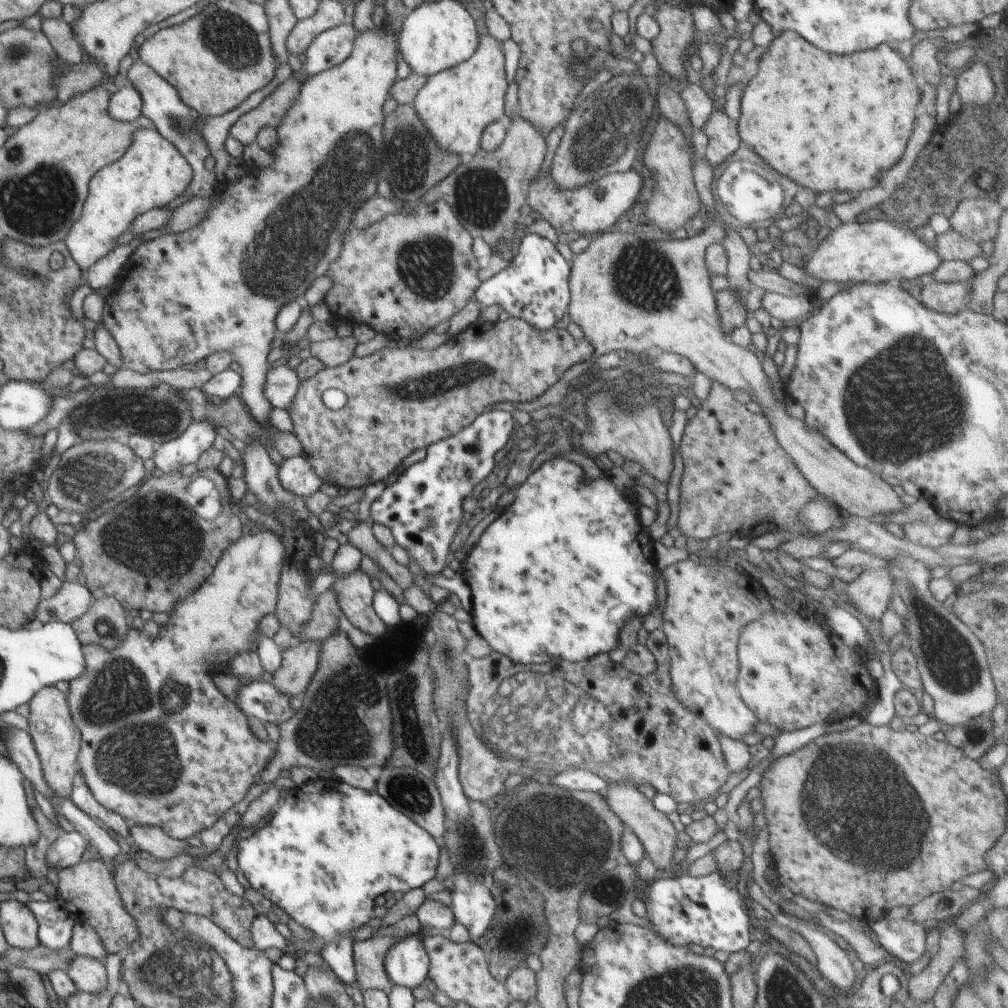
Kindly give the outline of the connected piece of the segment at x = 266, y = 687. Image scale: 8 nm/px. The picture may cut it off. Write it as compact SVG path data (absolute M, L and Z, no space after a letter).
M254 682L236 690L236 708L246 717L257 718L261 722L284 723L294 716L290 698L280 692L272 682Z

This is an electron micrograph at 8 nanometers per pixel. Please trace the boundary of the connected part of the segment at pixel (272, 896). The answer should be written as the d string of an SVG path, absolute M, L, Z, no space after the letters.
M324 775L297 787L280 797L269 816L269 822L263 823L264 827L259 825L259 829L256 832L252 832L252 829L250 829L247 837L240 836L240 850L237 850L236 855L238 856L236 858L238 869L243 872L251 888L258 891L262 897L268 899L281 910L284 910L296 923L304 926L304 928L308 928L310 932L318 936L323 943L320 954L328 966L330 966L330 969L344 984L357 986L352 953L352 946L356 944L356 940L353 934L372 919L375 900L378 896L384 895L389 891L408 893L410 890L421 888L436 877L439 865L439 842L430 835L430 832L426 832L422 826L415 824L414 820L411 820L406 814L396 810L378 792L353 788L348 783L338 780L338 778L334 779Z

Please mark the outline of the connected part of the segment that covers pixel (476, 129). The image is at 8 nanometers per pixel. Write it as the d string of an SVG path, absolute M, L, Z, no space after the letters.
M488 34L480 36L478 50L471 58L427 78L428 81L418 92L413 104L414 110L438 144L438 150L458 154L463 161L469 162L482 149L485 129L492 122L505 118L504 97L508 85L501 45Z

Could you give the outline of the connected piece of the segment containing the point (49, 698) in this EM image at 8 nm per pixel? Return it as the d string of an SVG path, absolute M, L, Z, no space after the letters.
M51 685L33 696L30 704L30 717L28 719L30 740L32 740L34 750L38 754L42 771L44 772L44 782L60 796L69 798L72 791L72 782L78 773L78 758L80 758L80 730L74 726L70 706L66 699L66 694L60 692L56 686Z

